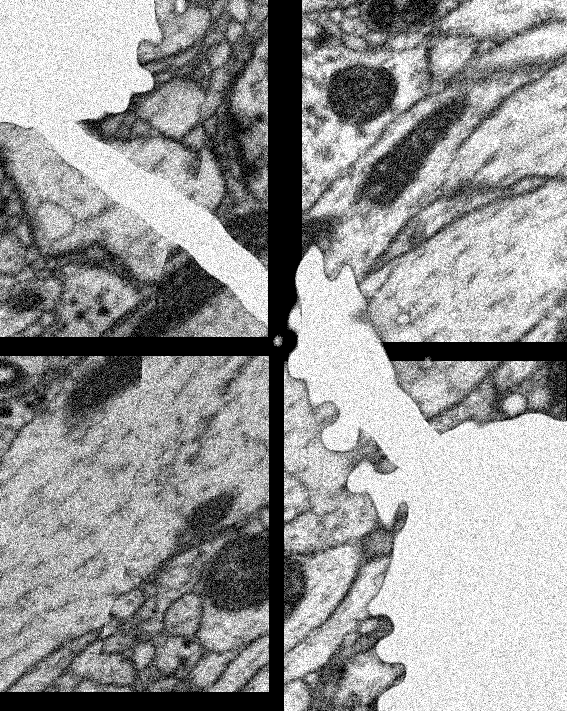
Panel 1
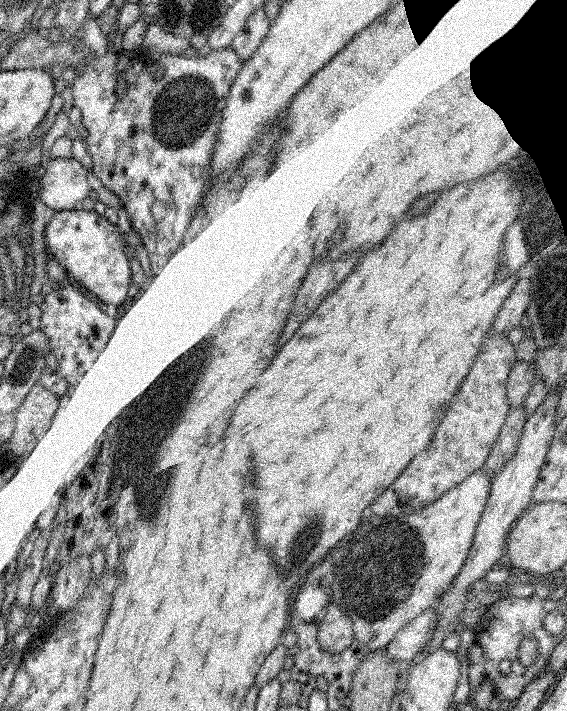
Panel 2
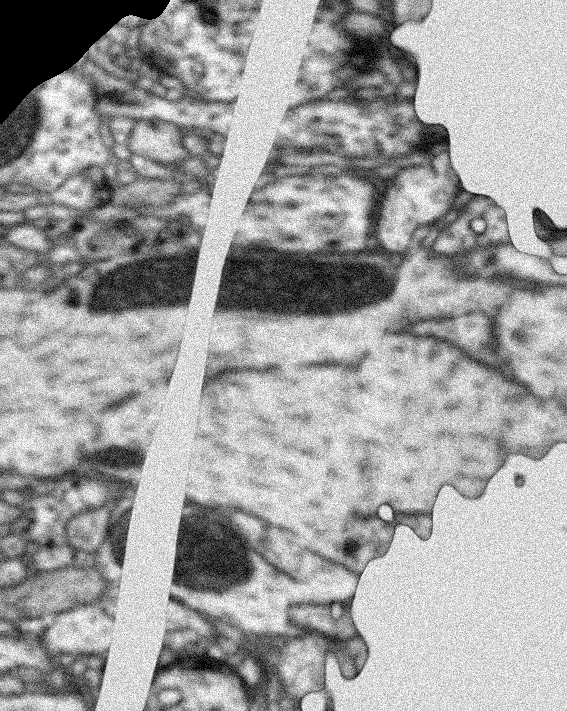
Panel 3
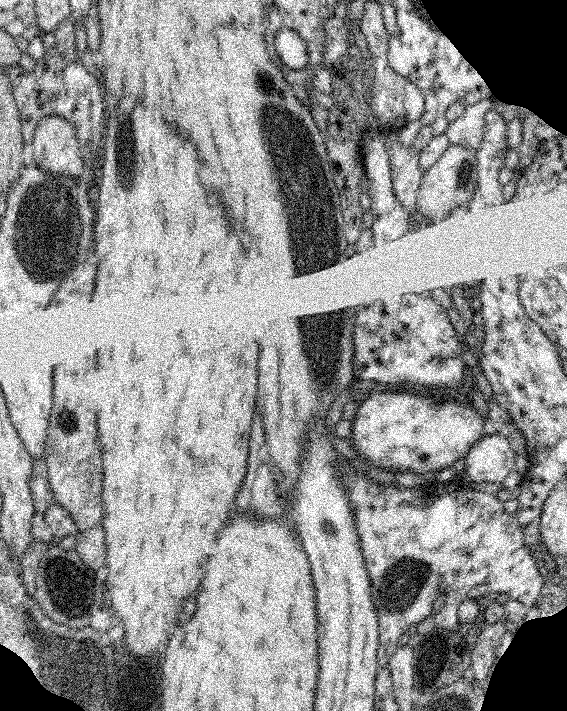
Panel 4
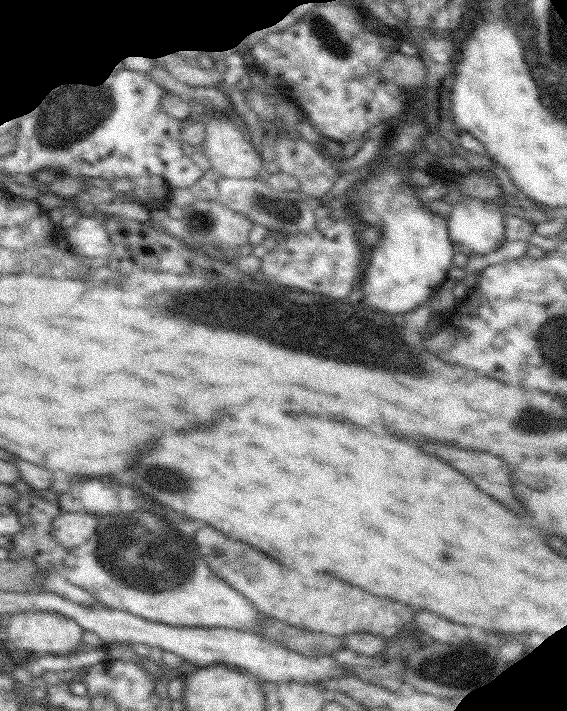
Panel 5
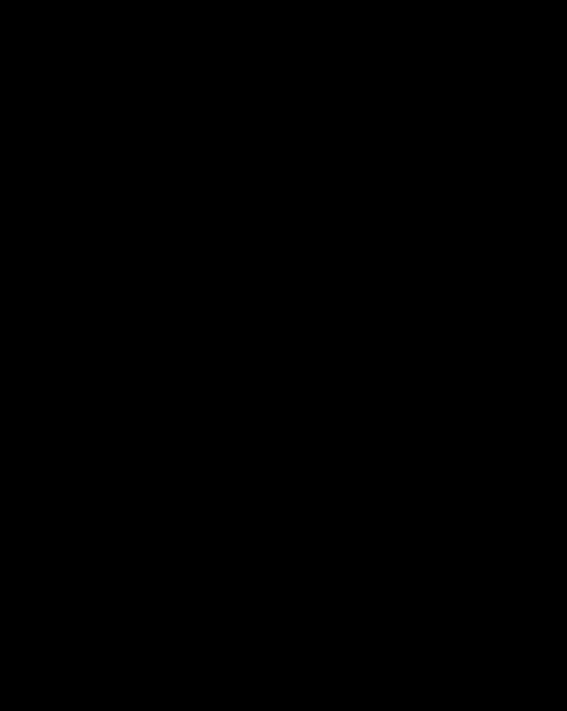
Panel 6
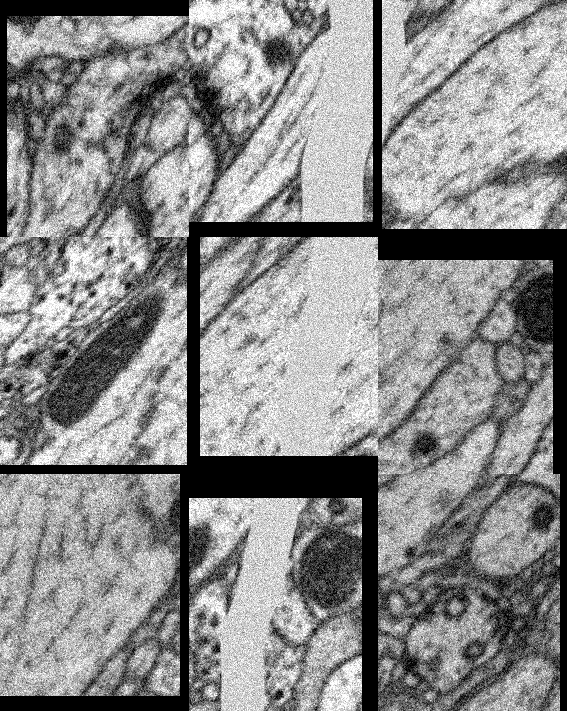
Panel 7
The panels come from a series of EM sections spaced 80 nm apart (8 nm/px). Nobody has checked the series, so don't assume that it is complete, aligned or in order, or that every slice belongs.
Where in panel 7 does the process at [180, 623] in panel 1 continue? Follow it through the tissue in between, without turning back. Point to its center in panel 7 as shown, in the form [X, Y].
[290, 617]

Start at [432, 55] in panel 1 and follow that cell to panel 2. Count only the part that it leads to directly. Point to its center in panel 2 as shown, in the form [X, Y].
[245, 44]

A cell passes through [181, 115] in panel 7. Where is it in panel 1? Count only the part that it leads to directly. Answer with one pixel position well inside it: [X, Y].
[174, 109]

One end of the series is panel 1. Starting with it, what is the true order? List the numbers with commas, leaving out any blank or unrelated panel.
1, 5, 2, 3, 4, 7

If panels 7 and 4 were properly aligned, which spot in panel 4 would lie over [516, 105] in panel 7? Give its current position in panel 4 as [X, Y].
[243, 647]

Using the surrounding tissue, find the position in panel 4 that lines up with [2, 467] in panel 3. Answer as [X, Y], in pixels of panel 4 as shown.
[105, 32]

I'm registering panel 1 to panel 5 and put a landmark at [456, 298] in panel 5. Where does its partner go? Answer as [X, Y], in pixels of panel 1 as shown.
[240, 145]

